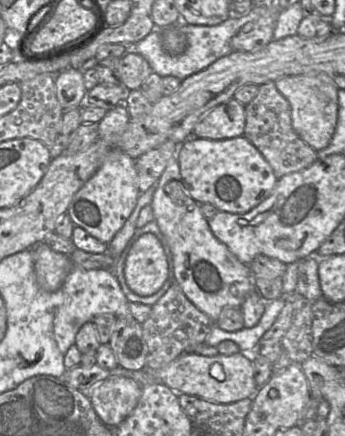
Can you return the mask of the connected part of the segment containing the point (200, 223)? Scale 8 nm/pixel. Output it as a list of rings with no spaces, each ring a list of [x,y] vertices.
[[[177,156],[169,160],[157,181],[150,206],[172,253],[175,282],[186,297],[213,321],[224,309],[241,307],[246,297],[256,291],[254,275],[249,265],[240,262],[212,233],[200,204],[185,189]]]

